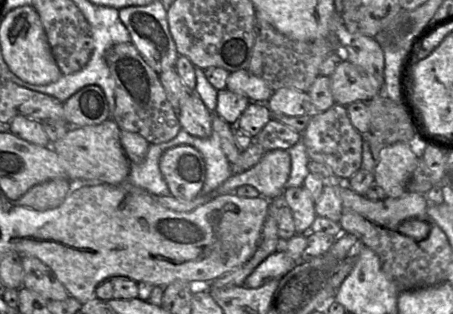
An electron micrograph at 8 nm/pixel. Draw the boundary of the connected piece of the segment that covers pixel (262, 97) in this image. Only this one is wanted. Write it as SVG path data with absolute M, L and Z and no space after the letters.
M246 70L231 72L227 78L229 91L246 96L251 102L266 104L273 90L259 77Z

